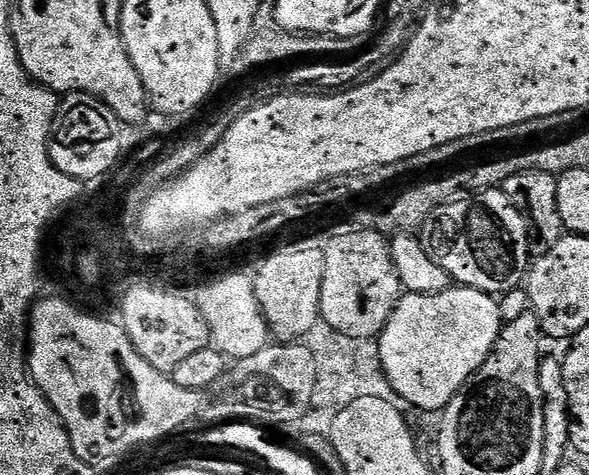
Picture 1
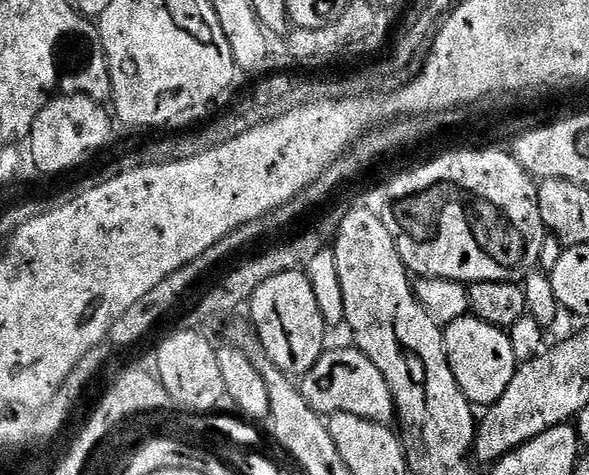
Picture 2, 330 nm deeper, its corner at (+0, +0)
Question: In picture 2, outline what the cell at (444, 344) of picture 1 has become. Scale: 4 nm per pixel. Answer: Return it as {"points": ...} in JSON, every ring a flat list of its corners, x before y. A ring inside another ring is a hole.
{"points":[[469,314,446,325,444,345,450,370,454,370,454,378,462,394,466,394,473,406,490,406,498,402,502,394,506,394,506,386,510,386,518,362,514,358,514,346,510,346,510,338,505,329,495,328,493,324]]}

